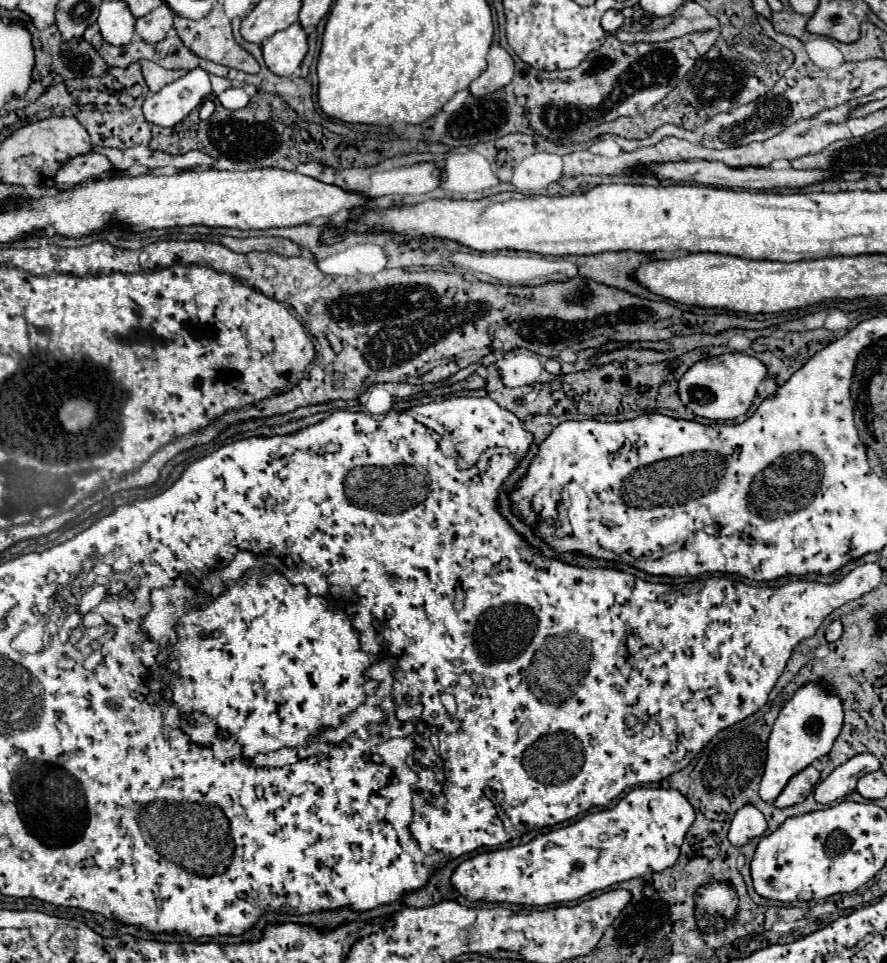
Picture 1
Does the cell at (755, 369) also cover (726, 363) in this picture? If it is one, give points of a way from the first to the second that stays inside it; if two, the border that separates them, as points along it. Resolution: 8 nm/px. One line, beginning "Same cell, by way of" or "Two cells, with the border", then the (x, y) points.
Same cell, by way of (741, 370)

